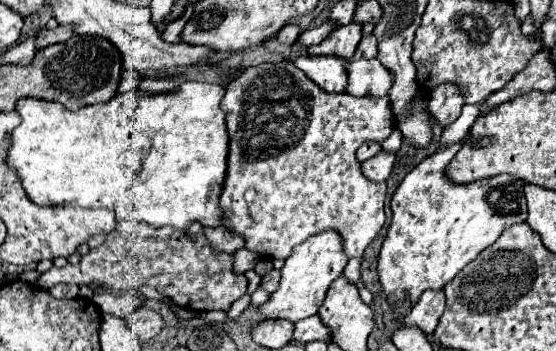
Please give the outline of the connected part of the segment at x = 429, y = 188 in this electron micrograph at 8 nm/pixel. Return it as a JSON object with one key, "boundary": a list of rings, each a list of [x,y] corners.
{"boundary":[[[460,143],[422,159],[392,195],[394,217],[380,249],[378,275],[394,309],[406,301],[416,305],[426,289],[442,291],[480,251],[496,243],[508,227],[524,223],[528,217],[522,179],[498,175],[468,185],[450,183],[444,167],[458,149]]]}

